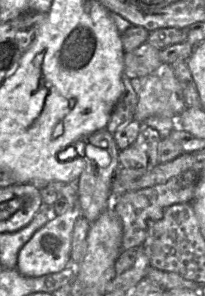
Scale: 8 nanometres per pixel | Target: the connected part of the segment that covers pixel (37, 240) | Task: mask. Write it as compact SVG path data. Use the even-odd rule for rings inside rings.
M33 181L33 186L39 190L48 187L53 188L59 196L66 199L67 210L55 218L49 220L43 227L34 233L31 239L21 248L18 254L16 269L25 277L39 277L57 273L63 270L71 262L71 236L75 221L81 216L81 209L77 199L77 182L45 182Z

